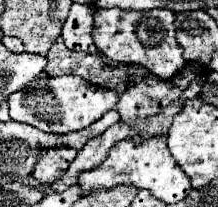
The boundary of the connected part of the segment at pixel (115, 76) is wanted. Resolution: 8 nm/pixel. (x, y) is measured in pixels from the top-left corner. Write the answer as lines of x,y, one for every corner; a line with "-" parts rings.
59,36
47,55
47,71
43,75
57,77
57,75
79,75
93,85
115,89
123,93
127,89
127,65
115,63
101,53
89,54
74,52
67,49
63,39

